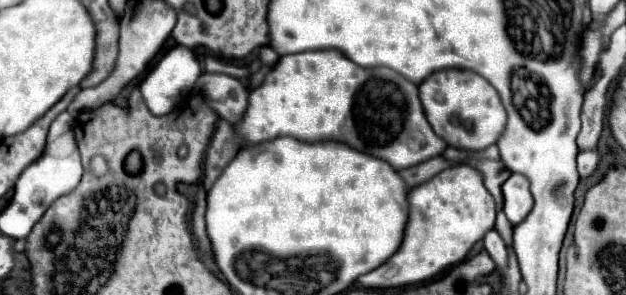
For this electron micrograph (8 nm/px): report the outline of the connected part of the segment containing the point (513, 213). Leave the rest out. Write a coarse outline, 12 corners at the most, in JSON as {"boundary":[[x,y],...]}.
{"boundary":[[512,173],[502,185],[504,213],[512,225],[532,209],[530,183]]}

